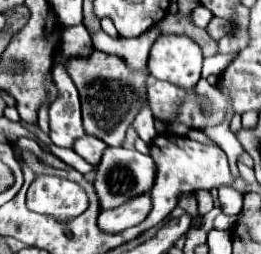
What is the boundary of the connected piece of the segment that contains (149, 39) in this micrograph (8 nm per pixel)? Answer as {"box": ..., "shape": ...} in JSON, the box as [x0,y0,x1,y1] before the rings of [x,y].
{"box":[92,28,160,74],"shape":[[[150,28],[138,38],[112,38],[104,30],[98,30],[92,34],[92,44],[94,44],[94,48],[98,48],[106,54],[122,56],[130,64],[130,68],[144,70],[148,74],[148,66],[146,66],[148,52],[158,36],[160,36],[158,28]]]}

